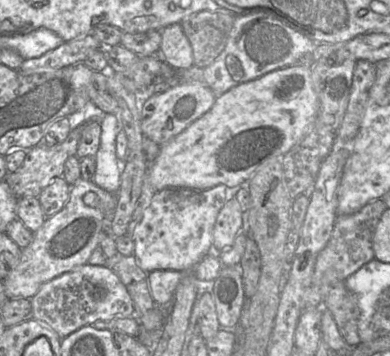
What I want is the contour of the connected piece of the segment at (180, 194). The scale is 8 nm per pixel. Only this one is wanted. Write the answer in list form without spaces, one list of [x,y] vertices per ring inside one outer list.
[[[216,185],[205,190],[166,188],[156,191],[143,212],[143,218],[132,234],[133,256],[146,273],[154,270],[192,272],[211,253],[214,224],[227,201],[227,186]]]

